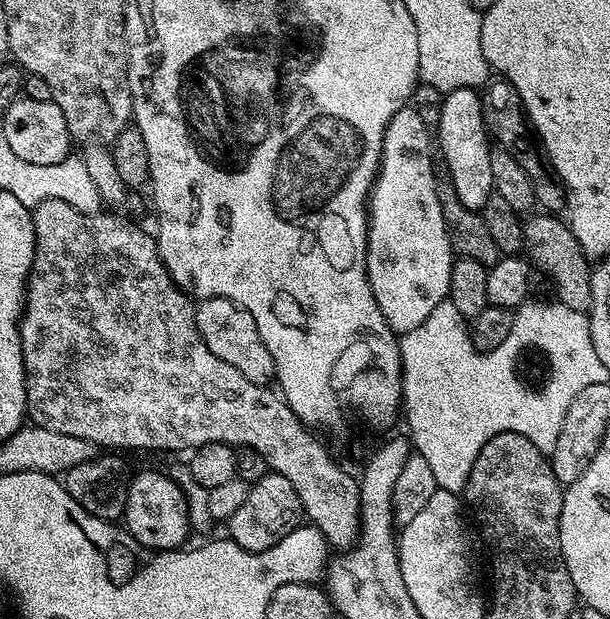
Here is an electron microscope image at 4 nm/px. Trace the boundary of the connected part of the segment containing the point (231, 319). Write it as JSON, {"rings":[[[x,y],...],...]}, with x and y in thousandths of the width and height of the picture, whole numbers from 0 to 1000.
{"rings":[[[338,481],[321,496],[321,504],[333,556],[339,556],[366,588],[379,588],[385,601],[398,601],[411,620],[441,624],[449,616],[444,569],[438,569],[438,556],[431,556],[431,543],[425,543],[425,530],[418,517],[411,517],[411,504],[370,481]]]}

